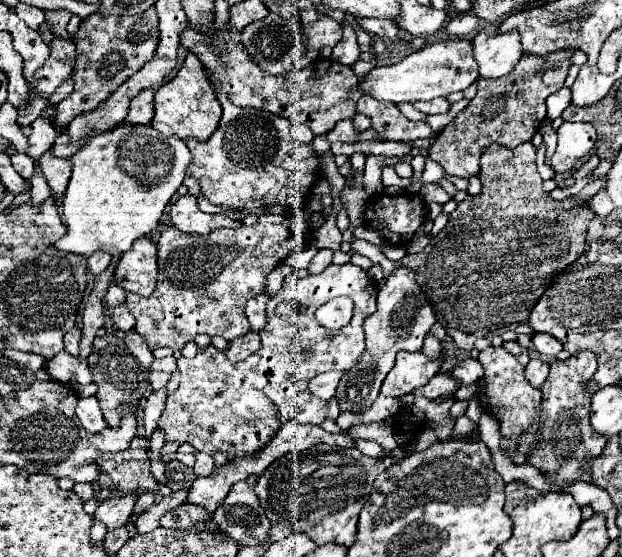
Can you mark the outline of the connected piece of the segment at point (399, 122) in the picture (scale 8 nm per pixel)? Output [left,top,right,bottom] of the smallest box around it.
[357,96,431,142]

